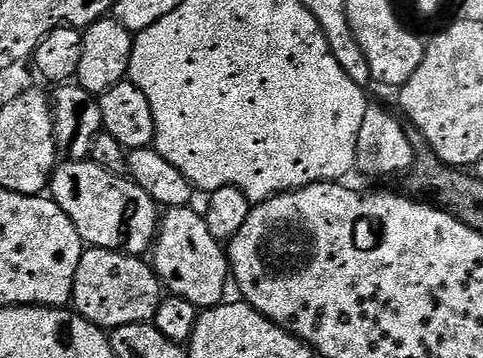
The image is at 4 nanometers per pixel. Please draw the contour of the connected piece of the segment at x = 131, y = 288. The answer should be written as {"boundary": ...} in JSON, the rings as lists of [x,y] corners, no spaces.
{"boundary":[[[86,247],[82,251],[79,270],[75,270],[71,301],[78,316],[90,320],[102,330],[147,324],[156,321],[162,299],[163,285],[144,259],[102,248]]]}

